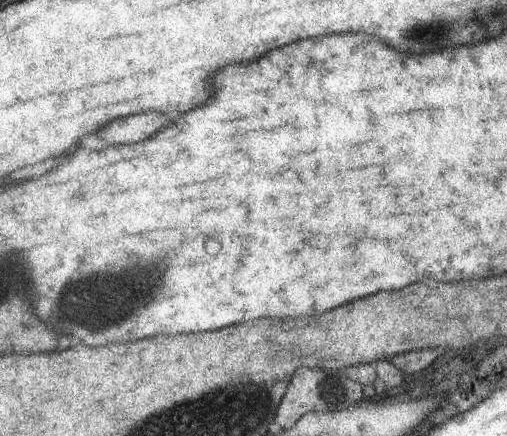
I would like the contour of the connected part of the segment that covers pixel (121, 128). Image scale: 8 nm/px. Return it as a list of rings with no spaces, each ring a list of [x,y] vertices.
[[[144,112],[144,114],[114,120],[108,126],[104,126],[98,134],[106,142],[110,142],[112,146],[116,146],[116,144],[132,144],[132,142],[142,142],[142,140],[150,138],[152,134],[160,132],[168,124],[170,122],[168,122],[168,118],[164,114]]]

